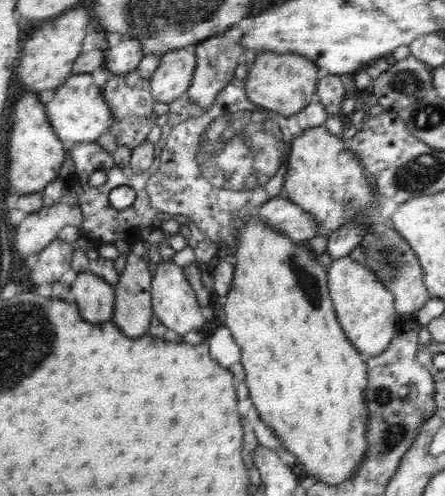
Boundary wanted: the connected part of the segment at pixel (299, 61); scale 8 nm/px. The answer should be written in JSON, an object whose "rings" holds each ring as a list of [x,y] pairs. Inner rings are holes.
{"rings":[[[264,51],[257,54],[255,62],[248,71],[247,92],[250,99],[265,108],[269,114],[280,113],[285,117],[299,115],[312,103],[320,103],[317,92],[320,81],[320,67],[310,59],[298,54],[280,54],[276,51]]]}

